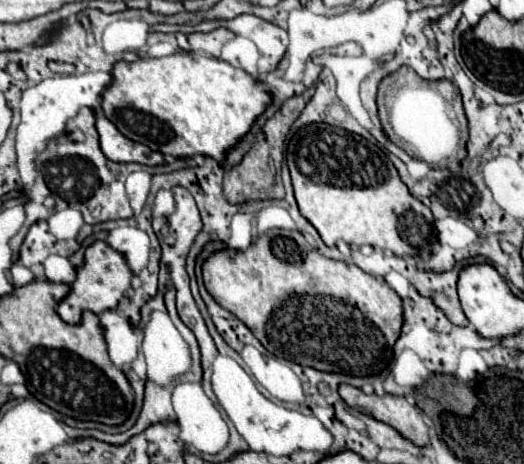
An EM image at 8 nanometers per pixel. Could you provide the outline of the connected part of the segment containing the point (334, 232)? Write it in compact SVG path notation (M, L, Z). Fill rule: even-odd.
M323 122L305 124L289 140L287 166L299 210L327 246L343 240L379 246L397 256L421 256L433 250L437 230L431 210L411 196L387 154L367 138ZM405 216L407 228L399 228Z

